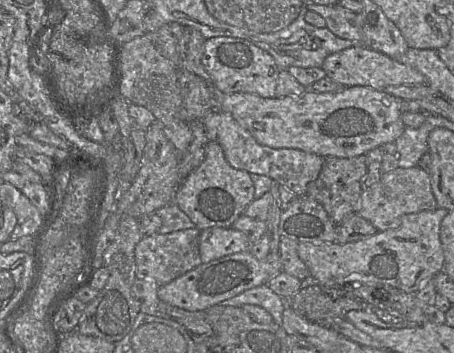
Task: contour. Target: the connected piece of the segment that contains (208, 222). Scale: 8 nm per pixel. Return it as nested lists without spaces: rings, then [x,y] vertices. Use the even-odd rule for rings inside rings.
[[[209,141],[203,161],[182,181],[173,202],[199,230],[212,227],[230,227],[255,199],[254,190],[250,173],[233,168],[225,159],[221,146],[215,141]]]

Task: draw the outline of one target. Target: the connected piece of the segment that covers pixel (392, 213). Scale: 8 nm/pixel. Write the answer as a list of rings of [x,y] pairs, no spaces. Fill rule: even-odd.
[[[418,166],[397,167],[392,172],[382,174],[379,182],[363,189],[357,214],[368,220],[378,232],[381,232],[398,227],[401,218],[406,214],[433,211],[437,208],[430,175]]]

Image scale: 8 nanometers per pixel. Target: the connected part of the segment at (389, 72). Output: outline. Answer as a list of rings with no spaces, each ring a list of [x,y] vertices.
[[[364,45],[353,46],[327,56],[321,67],[326,77],[345,87],[363,86],[384,90],[388,86],[424,85],[426,77],[418,70],[398,60],[368,48]]]

